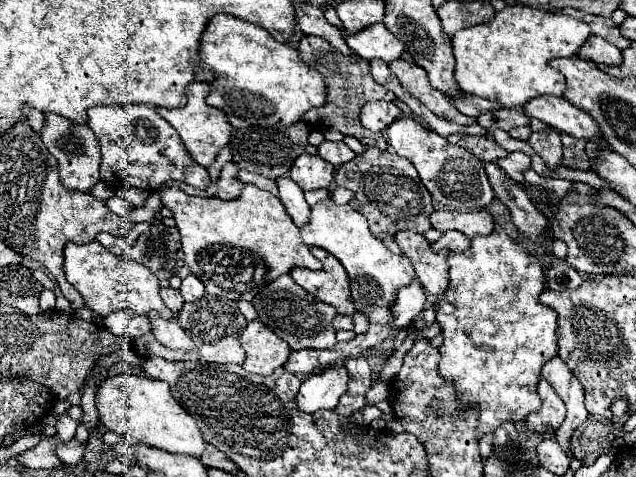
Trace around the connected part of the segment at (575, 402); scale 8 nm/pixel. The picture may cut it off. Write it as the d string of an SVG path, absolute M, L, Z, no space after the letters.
M558 357L546 361L546 365L542 367L542 377L554 387L554 391L560 395L560 399L564 401L564 405L568 409L564 423L556 431L556 439L572 461L574 457L570 455L570 439L574 429L588 419L588 411L584 407L582 385L578 383L578 379L574 379L572 371L568 371L566 363L562 363L562 359L558 359Z

